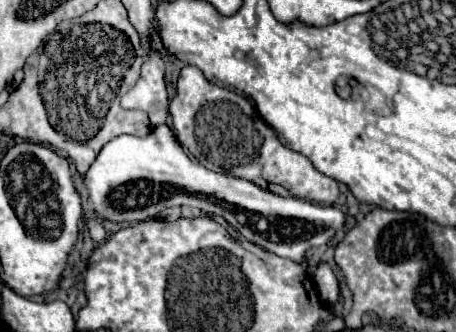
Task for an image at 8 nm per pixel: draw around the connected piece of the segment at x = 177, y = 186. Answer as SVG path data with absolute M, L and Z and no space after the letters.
M168 124L156 126L148 136L138 138L130 134L122 134L114 140L110 140L102 152L98 154L96 162L90 166L88 174L84 176L84 184L90 192L90 200L94 204L94 212L100 218L106 218L110 222L136 222L136 220L148 220L154 218L158 212L170 206L194 206L204 210L206 214L222 216L230 226L234 226L248 242L262 246L264 250L270 250L282 258L302 262L312 246L326 244L336 230L340 230L346 222L346 216L332 208L332 206L318 206L308 200L300 198L284 198L278 194L272 194L270 190L258 188L256 184L250 184L248 180L238 180L234 176L226 176L222 172L210 172L208 168L202 168L202 164L192 162L184 148L176 142L172 130Z

